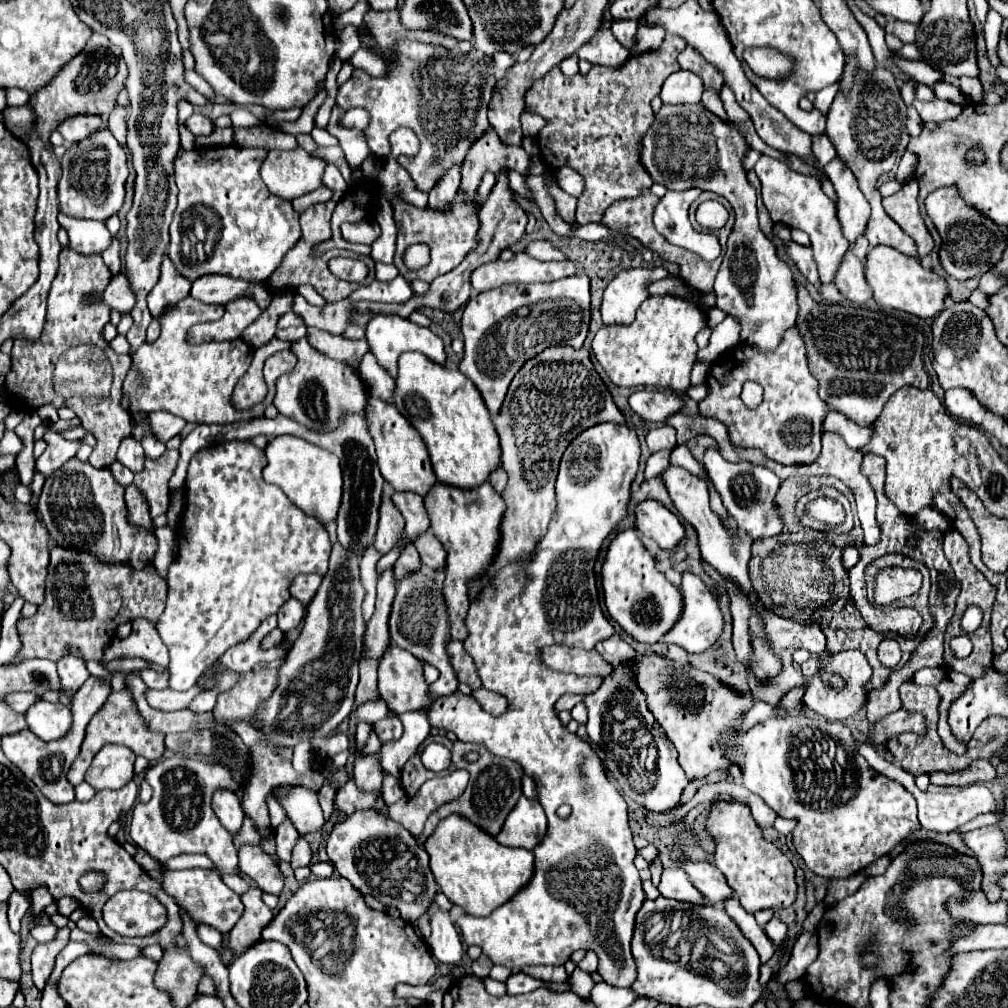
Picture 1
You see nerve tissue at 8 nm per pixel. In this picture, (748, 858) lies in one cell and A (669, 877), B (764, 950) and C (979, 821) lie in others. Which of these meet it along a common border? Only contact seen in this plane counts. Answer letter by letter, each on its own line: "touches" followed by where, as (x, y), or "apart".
A: apart
B: touches (742, 906)
C: apart

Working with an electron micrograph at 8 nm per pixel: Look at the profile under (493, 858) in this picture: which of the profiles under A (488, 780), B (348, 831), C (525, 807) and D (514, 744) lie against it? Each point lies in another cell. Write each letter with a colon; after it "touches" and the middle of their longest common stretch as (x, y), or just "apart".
A: touches (466, 819)
B: touches (429, 867)
C: touches (512, 846)
D: touches (511, 897)

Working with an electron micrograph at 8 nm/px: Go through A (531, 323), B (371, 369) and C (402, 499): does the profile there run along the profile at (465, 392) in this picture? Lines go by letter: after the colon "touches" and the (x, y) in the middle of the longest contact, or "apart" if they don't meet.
A: touches (475, 388)
B: touches (393, 389)
C: apart

